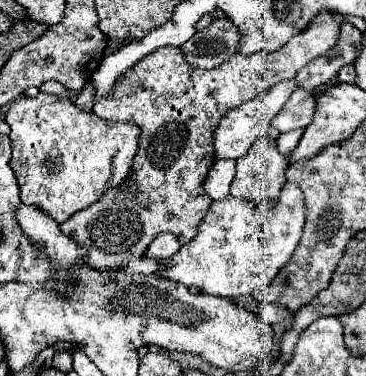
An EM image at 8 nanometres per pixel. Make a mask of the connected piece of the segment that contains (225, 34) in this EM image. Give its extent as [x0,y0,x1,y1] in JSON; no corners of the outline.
[181,18,239,68]

